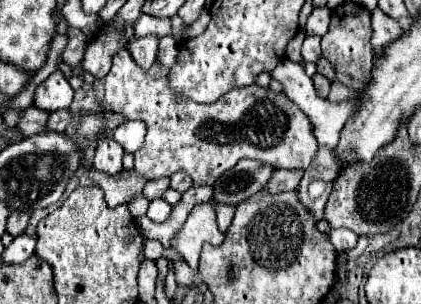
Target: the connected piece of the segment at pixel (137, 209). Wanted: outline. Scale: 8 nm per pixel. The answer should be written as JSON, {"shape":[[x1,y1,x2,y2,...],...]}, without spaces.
{"shape":[[143,195,137,197,137,199,133,199,133,203,129,203,129,211,131,211,131,215,133,215,135,219,145,217,145,215,147,215,147,199,145,199]]}

